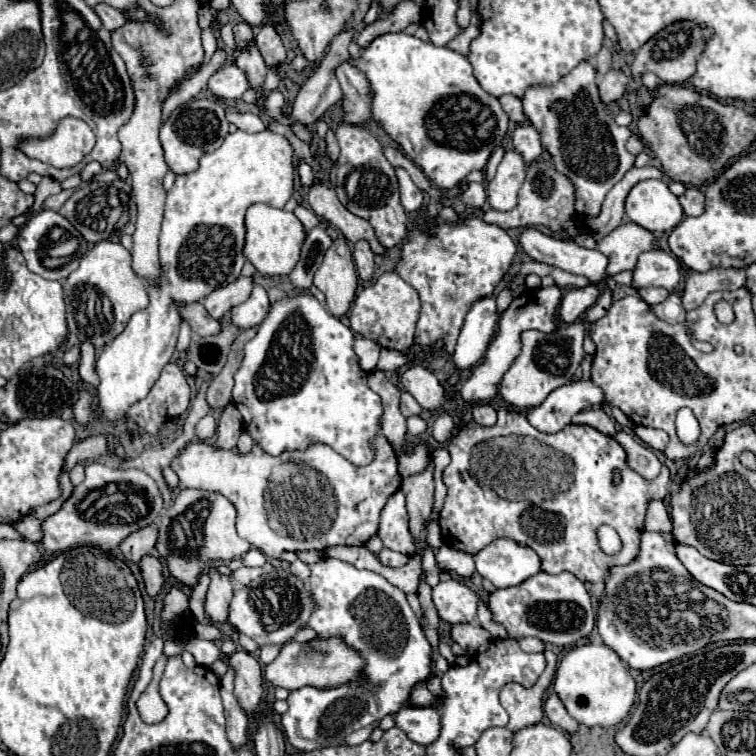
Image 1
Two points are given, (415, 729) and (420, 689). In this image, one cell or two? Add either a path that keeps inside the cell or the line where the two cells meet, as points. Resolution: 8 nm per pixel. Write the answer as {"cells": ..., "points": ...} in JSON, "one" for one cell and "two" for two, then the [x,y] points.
{"cells":"two","points":[[407,704],[412,704],[420,707],[440,707]]}

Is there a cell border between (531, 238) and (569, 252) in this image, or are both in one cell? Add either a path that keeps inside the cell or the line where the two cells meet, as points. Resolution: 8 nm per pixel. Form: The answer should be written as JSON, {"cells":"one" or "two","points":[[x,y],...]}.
{"cells":"one","points":[[569,251]]}

